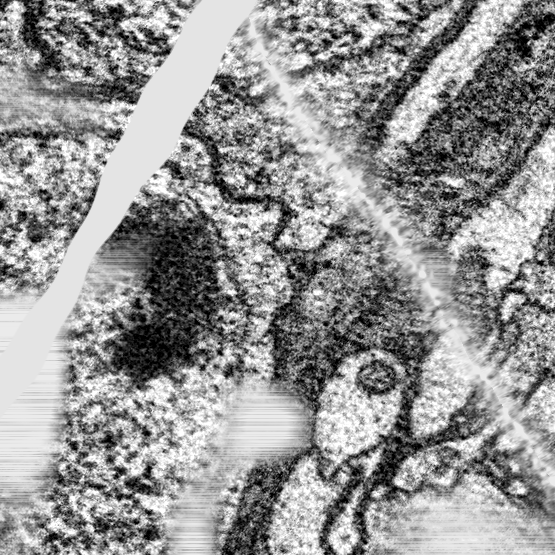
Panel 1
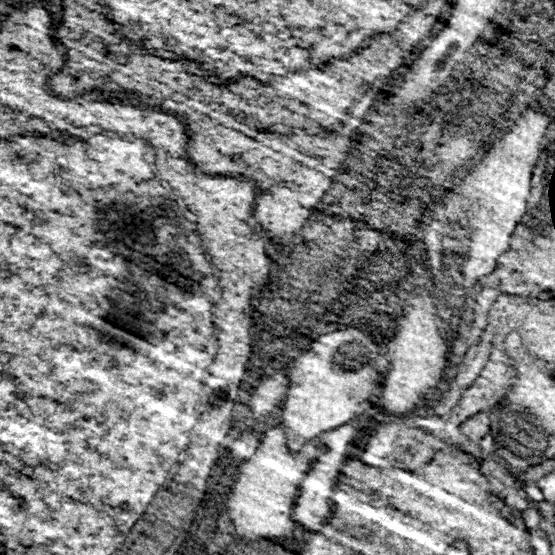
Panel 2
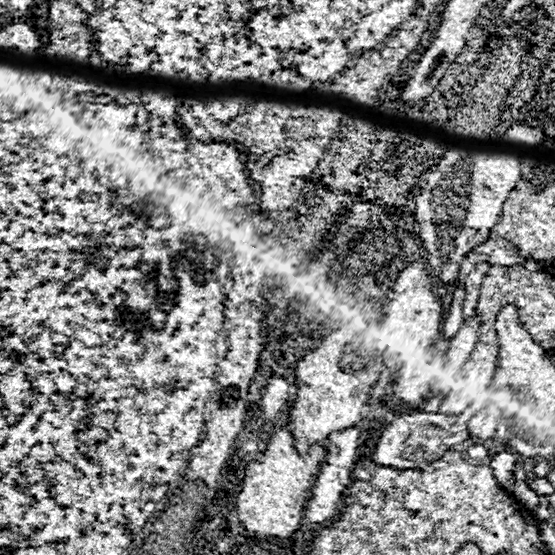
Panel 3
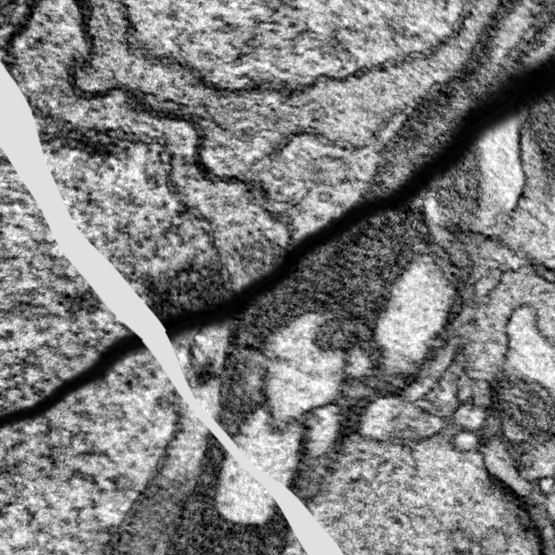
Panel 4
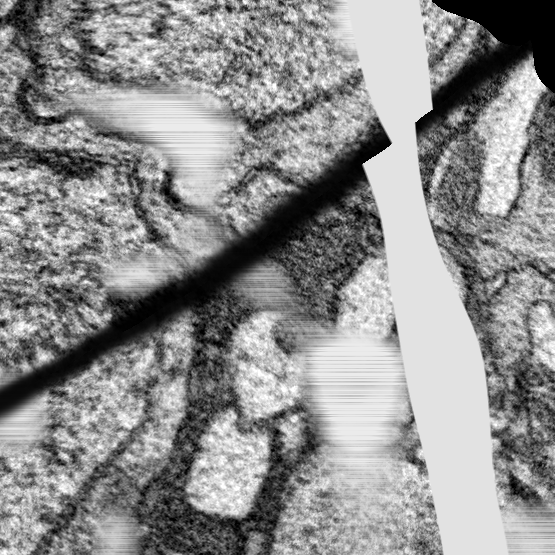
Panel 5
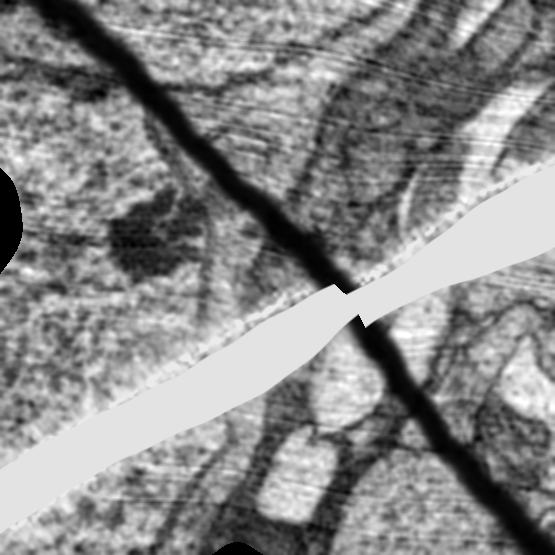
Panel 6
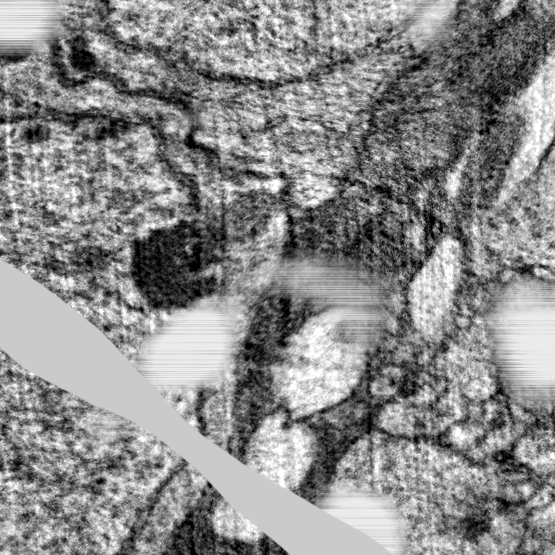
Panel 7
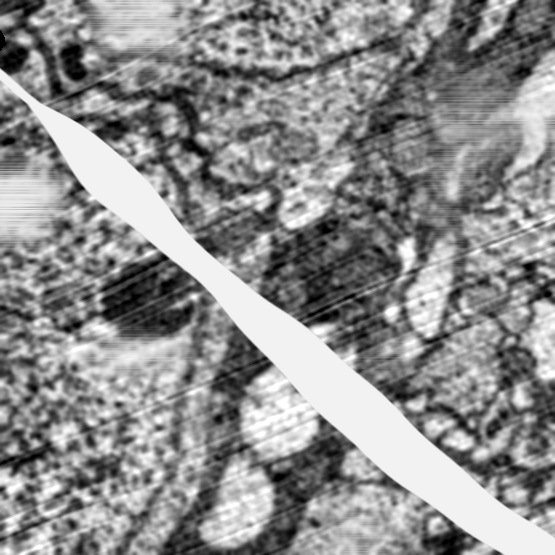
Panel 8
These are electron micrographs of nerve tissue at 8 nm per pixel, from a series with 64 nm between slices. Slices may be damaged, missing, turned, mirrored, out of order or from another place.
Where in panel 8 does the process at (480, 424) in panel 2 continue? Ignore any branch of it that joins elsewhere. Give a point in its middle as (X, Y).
(459, 441)

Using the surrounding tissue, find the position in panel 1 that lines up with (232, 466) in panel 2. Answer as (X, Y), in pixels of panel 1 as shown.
(265, 494)

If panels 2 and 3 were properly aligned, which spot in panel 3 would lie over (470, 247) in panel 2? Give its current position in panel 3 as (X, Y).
(464, 215)

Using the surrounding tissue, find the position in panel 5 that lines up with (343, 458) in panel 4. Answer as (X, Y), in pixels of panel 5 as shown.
(313, 469)

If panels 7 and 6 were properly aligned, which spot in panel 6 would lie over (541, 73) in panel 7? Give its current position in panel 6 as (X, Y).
(488, 105)

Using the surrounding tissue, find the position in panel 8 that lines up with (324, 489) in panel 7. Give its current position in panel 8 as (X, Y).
(287, 537)

